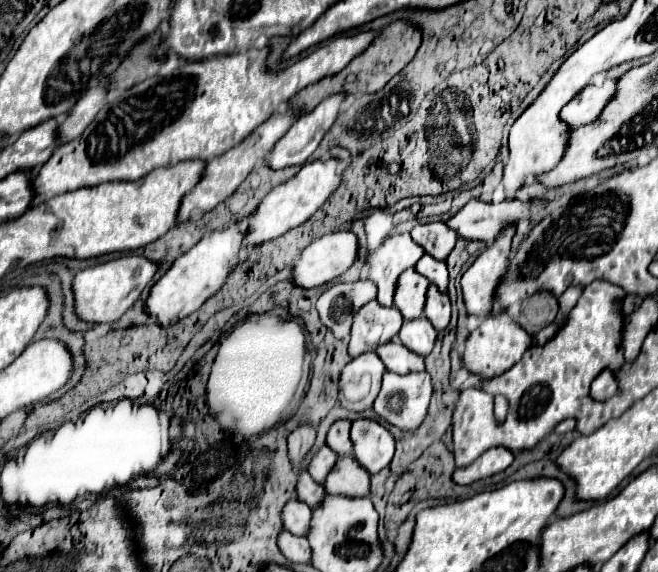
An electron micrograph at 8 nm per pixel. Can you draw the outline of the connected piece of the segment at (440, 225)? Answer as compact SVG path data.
M433 221L425 225L417 225L411 231L411 237L425 247L425 251L439 259L445 261L447 255L453 251L459 235L445 223L445 221Z

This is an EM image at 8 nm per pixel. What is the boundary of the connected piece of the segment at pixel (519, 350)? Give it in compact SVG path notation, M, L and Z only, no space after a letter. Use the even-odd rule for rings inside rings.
M501 309L497 313L489 313L481 325L469 335L465 349L463 349L463 365L471 373L479 373L483 377L495 377L497 373L503 373L511 369L519 361L519 357L525 353L525 349L531 347L531 335L521 329L521 325L507 313L507 309Z

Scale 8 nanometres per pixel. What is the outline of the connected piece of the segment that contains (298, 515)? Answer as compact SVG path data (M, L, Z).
M291 499L283 507L283 525L287 531L291 531L295 535L309 533L311 517L313 517L313 509L303 505L303 501L299 501L299 499Z

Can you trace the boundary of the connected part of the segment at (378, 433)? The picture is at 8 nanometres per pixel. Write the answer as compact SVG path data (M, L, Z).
M355 419L351 427L355 459L373 475L387 467L395 453L393 435L375 419Z

